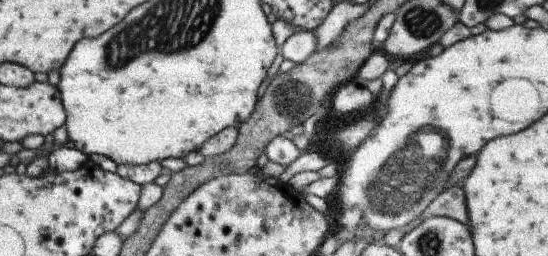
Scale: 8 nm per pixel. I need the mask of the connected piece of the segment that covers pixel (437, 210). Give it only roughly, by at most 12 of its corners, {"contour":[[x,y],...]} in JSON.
{"contour":[[447,187],[419,218],[448,217],[470,231],[462,188]]}

